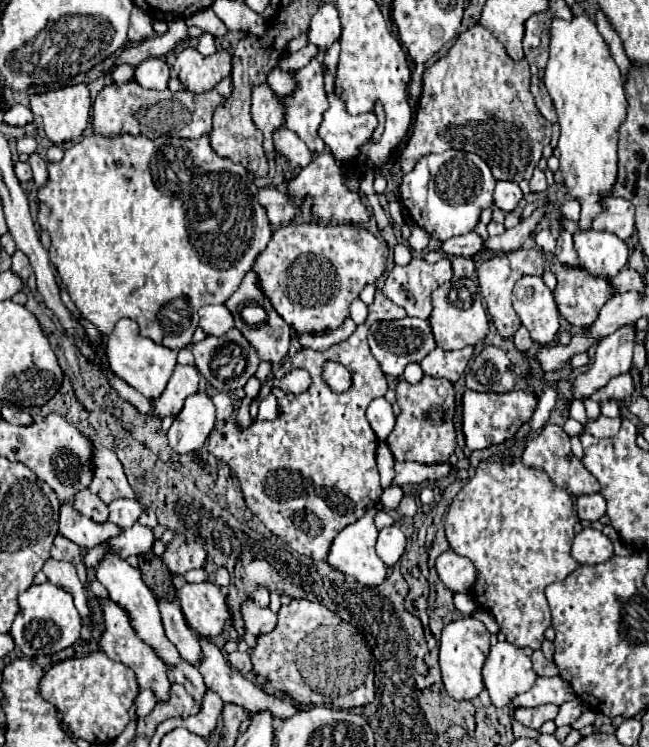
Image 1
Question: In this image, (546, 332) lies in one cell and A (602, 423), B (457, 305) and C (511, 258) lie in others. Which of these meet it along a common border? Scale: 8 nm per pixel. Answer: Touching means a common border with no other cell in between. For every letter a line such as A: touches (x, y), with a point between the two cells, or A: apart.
A: apart
B: apart
C: touches (512, 291)

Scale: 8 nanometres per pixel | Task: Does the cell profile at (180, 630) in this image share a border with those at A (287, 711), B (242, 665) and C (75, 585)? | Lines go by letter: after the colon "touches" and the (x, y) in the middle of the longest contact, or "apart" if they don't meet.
A: touches (201, 652)
B: apart
C: apart

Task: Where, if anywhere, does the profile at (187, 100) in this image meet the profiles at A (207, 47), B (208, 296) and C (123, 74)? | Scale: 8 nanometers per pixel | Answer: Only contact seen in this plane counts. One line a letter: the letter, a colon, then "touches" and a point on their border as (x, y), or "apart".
A: apart
B: touches (130, 134)
C: touches (123, 82)

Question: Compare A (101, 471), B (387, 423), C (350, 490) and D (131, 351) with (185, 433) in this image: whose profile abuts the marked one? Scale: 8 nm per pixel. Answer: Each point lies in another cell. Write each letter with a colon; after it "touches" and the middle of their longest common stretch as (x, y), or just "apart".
A: apart
B: apart
C: touches (209, 435)
D: apart

